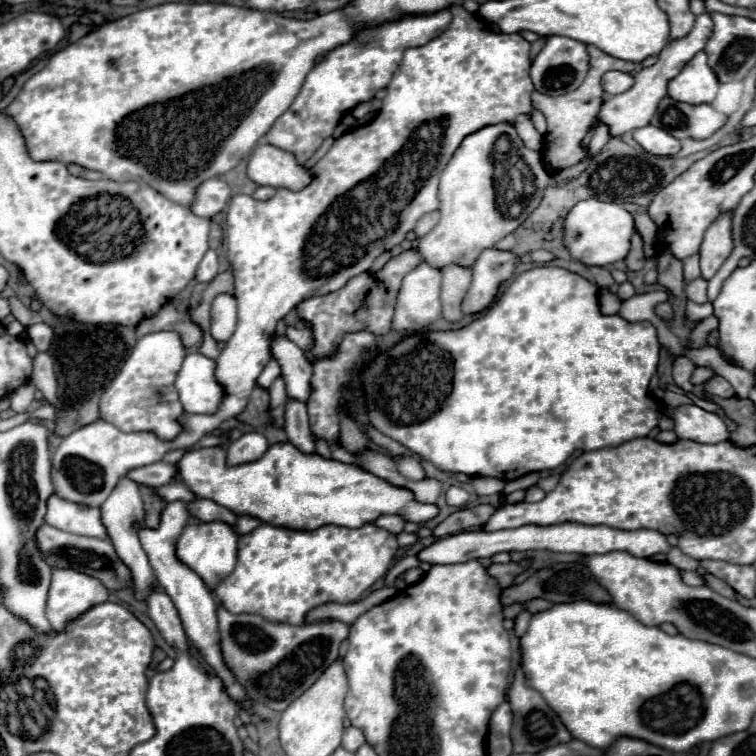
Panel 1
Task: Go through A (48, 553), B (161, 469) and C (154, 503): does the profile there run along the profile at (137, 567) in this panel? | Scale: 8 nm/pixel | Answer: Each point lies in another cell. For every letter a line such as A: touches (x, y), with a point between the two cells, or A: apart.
A: touches (121, 560)
B: touches (132, 480)
C: touches (142, 503)

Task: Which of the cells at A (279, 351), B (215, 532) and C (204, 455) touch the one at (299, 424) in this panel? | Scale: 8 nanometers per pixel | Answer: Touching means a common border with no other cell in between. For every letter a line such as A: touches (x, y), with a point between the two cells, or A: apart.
A: touches (296, 399)
B: apart
C: touches (299, 449)

